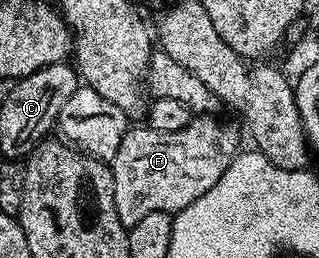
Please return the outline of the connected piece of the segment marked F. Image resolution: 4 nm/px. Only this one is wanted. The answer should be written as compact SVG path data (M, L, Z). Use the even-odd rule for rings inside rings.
M196 116L186 128L182 128L178 132L158 132L144 124L133 125L125 132L122 136L122 144L118 144L118 152L110 159L112 175L114 176L114 204L118 208L118 216L125 228L131 228L134 224L138 224L138 220L142 220L142 216L147 216L149 212L166 212L175 215L177 212L185 210L190 204L194 204L194 200L198 200L206 192L210 192L210 188L214 188L214 184L218 184L222 172L226 172L226 168L236 159L236 155L241 149L239 132L230 123L219 122L220 120L216 116Z

